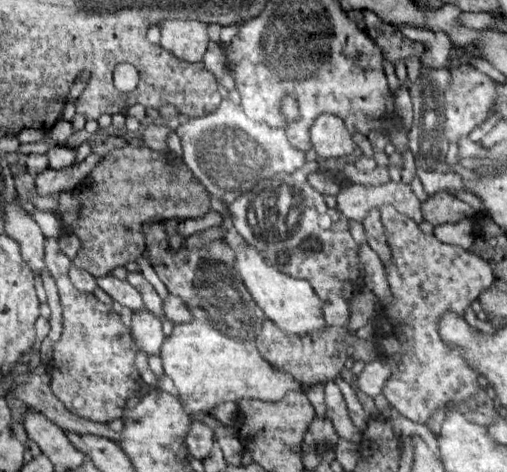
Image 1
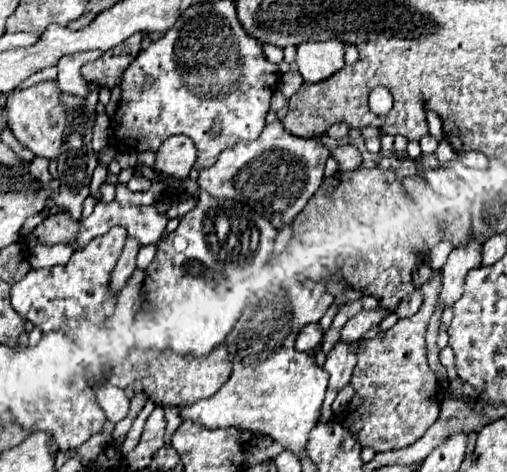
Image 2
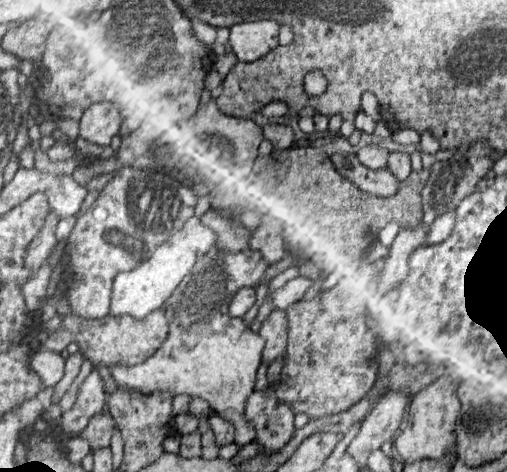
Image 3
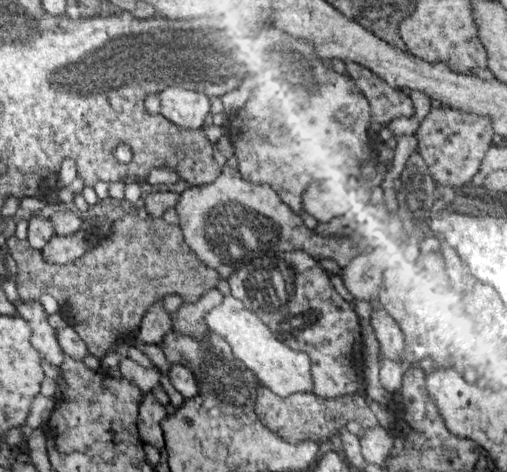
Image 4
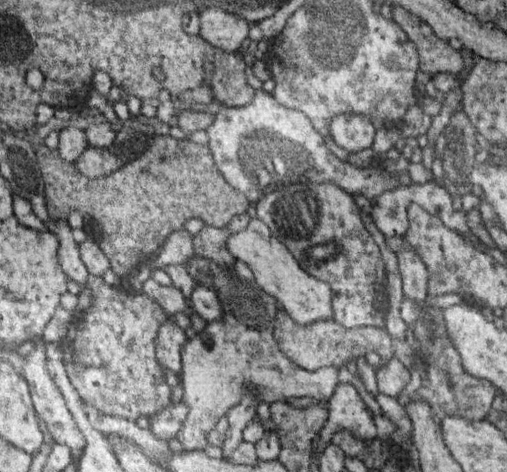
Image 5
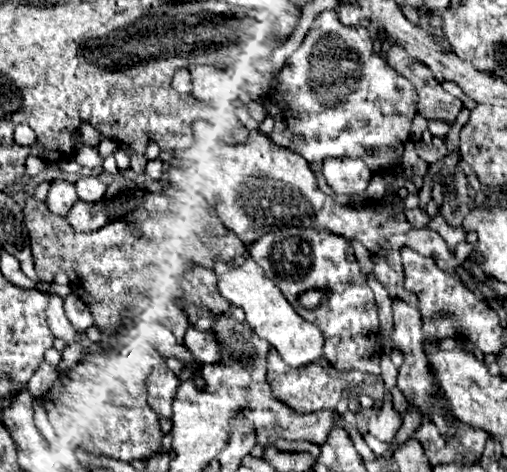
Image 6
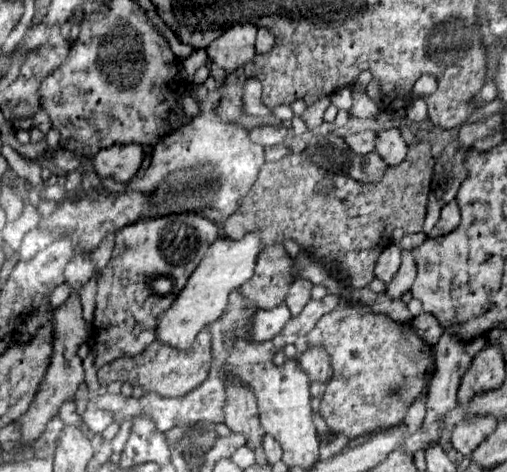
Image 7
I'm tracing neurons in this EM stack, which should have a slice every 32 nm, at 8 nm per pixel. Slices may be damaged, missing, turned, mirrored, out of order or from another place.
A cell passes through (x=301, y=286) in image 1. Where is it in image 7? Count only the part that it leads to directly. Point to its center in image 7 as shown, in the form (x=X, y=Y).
(x=224, y=269)

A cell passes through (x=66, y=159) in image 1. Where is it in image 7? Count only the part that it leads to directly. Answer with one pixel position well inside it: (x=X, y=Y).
(x=361, y=143)

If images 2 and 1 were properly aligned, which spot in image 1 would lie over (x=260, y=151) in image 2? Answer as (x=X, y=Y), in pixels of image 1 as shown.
(x=245, y=129)

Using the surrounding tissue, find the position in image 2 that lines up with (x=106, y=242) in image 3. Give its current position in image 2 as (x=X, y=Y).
(x=185, y=274)

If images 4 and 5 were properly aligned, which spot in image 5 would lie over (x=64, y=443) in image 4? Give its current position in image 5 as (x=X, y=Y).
(x=81, y=358)

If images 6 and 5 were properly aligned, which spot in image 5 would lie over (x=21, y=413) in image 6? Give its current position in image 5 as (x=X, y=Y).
(x=37, y=358)

